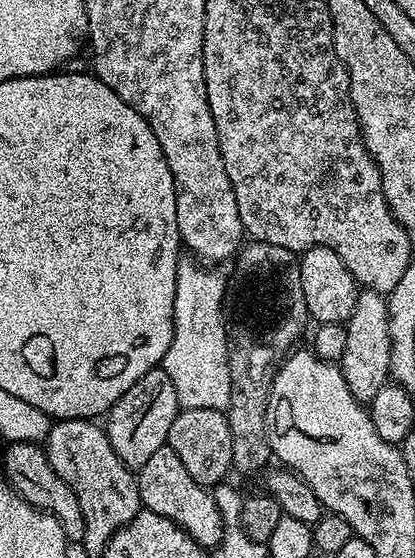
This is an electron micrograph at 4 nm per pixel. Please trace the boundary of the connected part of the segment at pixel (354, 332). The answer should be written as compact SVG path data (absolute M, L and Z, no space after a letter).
M362 289L356 299L356 307L352 315L344 323L348 340L340 362L344 379L348 383L348 391L357 401L368 403L376 399L380 387L390 381L390 356L392 355L392 339L388 335L388 307L383 294Z

